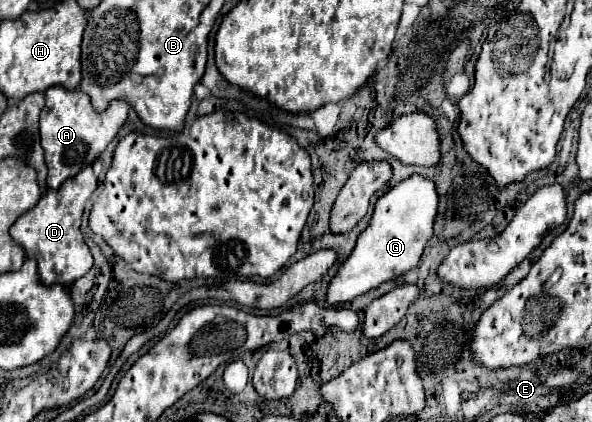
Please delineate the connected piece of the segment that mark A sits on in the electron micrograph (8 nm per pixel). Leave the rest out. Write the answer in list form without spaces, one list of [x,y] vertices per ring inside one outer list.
[[[59,85],[47,89],[45,97],[47,101],[41,111],[41,145],[45,149],[45,165],[49,169],[47,183],[51,189],[57,189],[65,179],[77,175],[105,151],[127,121],[129,103],[117,99],[111,101],[105,111],[97,113],[83,91],[69,91],[61,89]]]

